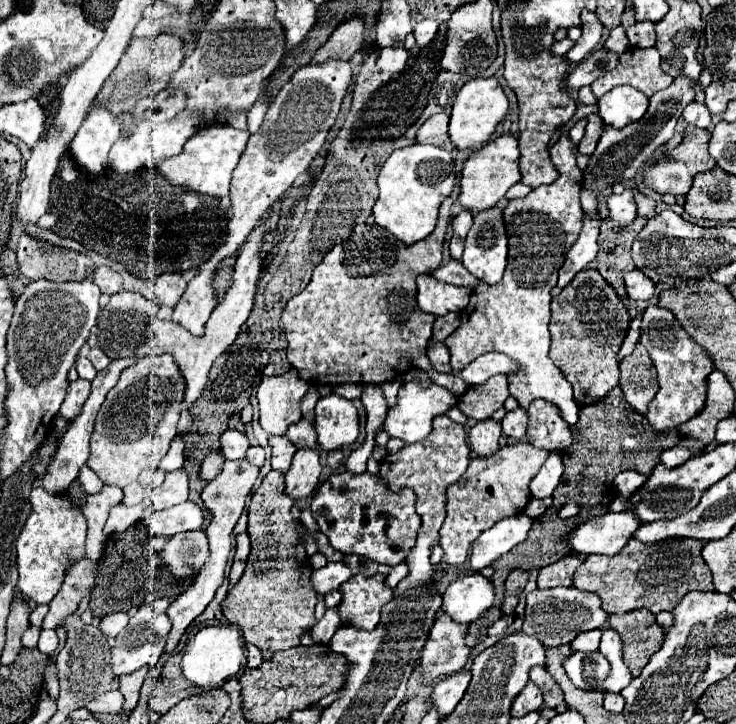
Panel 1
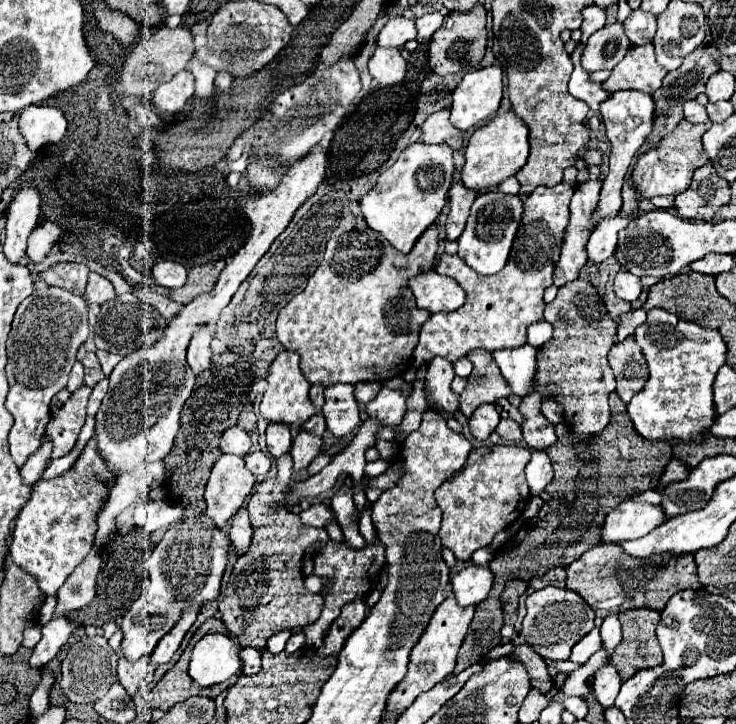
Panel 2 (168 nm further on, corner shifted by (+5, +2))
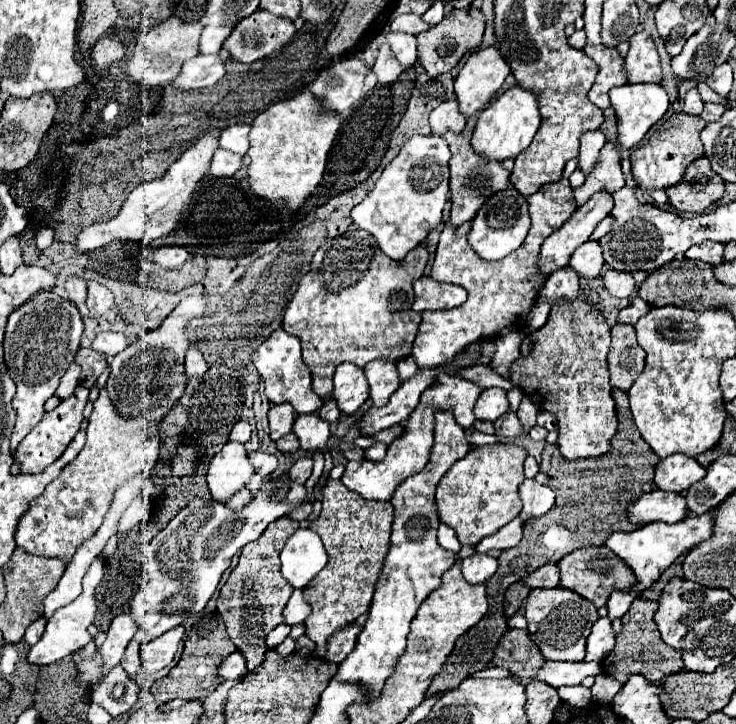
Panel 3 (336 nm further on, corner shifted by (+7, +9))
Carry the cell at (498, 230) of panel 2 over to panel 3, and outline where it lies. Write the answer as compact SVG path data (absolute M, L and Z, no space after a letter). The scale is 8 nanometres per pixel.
M511 188L499 192L497 196L491 196L483 204L483 208L477 212L473 220L473 228L469 232L469 244L483 260L501 260L521 246L521 242L529 232L529 224L531 220L527 212L527 200L515 188Z

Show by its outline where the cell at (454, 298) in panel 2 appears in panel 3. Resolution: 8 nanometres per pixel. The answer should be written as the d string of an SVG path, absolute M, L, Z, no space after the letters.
M423 276L415 280L415 312L427 312L427 310L451 310L461 306L467 300L467 292L461 286L455 284L441 284L435 282L429 276Z

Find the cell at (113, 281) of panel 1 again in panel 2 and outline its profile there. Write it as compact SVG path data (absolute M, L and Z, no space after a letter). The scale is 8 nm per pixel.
M91 271L87 291L85 291L85 299L87 299L87 303L99 303L101 305L103 301L115 299L115 289L113 289L109 279Z

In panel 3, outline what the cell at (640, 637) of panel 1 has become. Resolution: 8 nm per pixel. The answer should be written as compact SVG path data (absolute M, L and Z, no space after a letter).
M637 598L631 604L629 612L621 618L623 630L617 634L615 650L601 662L603 674L613 676L619 684L625 684L629 680L629 676L633 676L633 674L641 674L641 676L645 676L645 680L657 684L665 676L677 674L677 672L683 672L685 670L685 664L681 660L681 654L677 650L673 650L671 646L667 646L661 640L659 630L657 630L655 622L653 622L655 612L657 612L657 602Z

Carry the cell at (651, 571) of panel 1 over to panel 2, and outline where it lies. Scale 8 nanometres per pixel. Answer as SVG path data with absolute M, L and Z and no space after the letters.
M597 545L583 553L579 561L567 567L567 587L579 593L595 611L597 617L605 619L611 613L621 613L637 607L661 611L669 597L683 589L701 589L697 565L691 553L677 555L673 559L651 561L629 557L619 545Z

